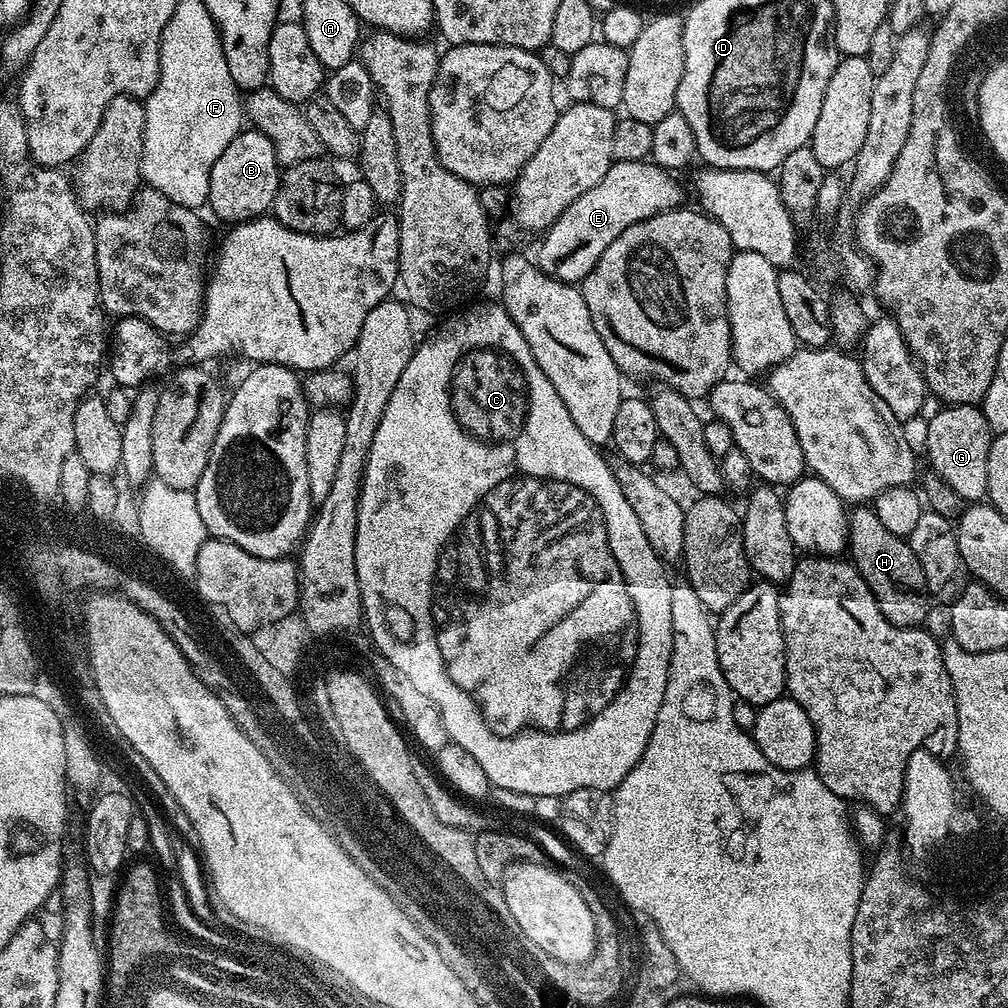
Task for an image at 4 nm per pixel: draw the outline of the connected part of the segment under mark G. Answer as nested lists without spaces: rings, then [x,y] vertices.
[[[949,404],[937,407],[933,416],[927,417],[926,446],[931,471],[946,486],[951,486],[965,502],[980,502],[988,495],[986,462],[990,458],[993,431],[984,417],[983,407],[975,404]]]

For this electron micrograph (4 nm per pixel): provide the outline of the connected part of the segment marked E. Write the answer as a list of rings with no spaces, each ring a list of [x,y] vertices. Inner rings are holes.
[[[618,160],[613,162],[596,186],[587,190],[581,197],[578,197],[567,206],[561,216],[557,218],[543,233],[544,241],[540,249],[534,255],[534,263],[543,270],[547,276],[555,280],[561,280],[564,284],[579,285],[594,270],[598,258],[634,222],[642,222],[654,214],[668,212],[672,208],[681,207],[685,203],[684,192],[680,189],[677,177],[669,172],[667,168],[659,168],[658,165],[648,160]]]

